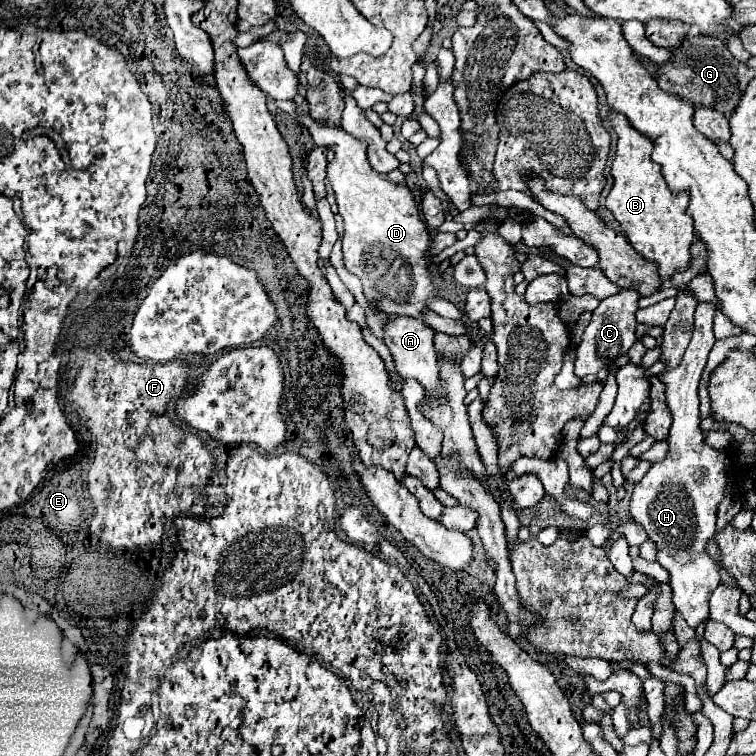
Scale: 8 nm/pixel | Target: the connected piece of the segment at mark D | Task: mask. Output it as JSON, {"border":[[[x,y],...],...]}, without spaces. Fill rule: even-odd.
{"border":[[[294,97],[296,121],[308,129],[316,147],[330,147],[334,159],[328,163],[328,183],[336,195],[340,215],[346,225],[342,237],[344,267],[358,275],[364,285],[364,295],[378,299],[378,307],[388,315],[412,315],[422,319],[426,297],[438,297],[432,283],[432,265],[428,263],[430,237],[420,219],[418,205],[406,185],[396,185],[380,177],[368,163],[368,143],[348,135],[340,127],[328,127],[310,117],[310,107],[304,97]]]}

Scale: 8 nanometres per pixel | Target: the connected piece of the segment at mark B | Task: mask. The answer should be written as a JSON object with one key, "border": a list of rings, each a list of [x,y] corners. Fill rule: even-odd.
{"border":[[[610,113],[610,121],[614,131],[618,133],[618,145],[616,159],[612,163],[614,187],[606,197],[606,209],[620,223],[634,251],[646,261],[654,261],[658,265],[660,281],[672,279],[674,273],[690,269],[692,257],[690,245],[694,241],[694,221],[690,221],[690,215],[686,213],[686,193],[670,193],[660,165],[650,161],[652,145],[648,137],[642,137],[640,133],[636,133],[636,129],[630,129],[630,123],[626,123],[620,113]]]}

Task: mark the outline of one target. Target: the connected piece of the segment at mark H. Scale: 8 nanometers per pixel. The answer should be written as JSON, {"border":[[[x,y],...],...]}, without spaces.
{"border":[[[700,303],[696,307],[696,321],[690,345],[678,365],[662,377],[666,385],[666,399],[674,417],[668,435],[668,455],[650,467],[646,477],[634,487],[630,499],[630,517],[636,525],[644,527],[648,539],[658,547],[656,561],[668,571],[672,587],[672,603],[686,623],[696,629],[708,623],[708,599],[720,583],[720,567],[708,555],[706,543],[716,531],[716,509],[720,501],[730,493],[732,465],[726,453],[712,449],[704,443],[698,417],[698,383],[708,361],[708,353],[714,345],[712,315],[714,305]]]}

